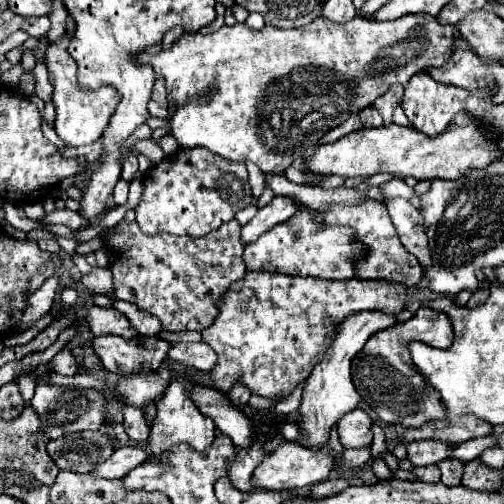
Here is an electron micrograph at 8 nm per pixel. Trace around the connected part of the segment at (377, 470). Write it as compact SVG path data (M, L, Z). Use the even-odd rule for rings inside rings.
M374 458L372 470L380 481L392 480L392 472L381 458Z

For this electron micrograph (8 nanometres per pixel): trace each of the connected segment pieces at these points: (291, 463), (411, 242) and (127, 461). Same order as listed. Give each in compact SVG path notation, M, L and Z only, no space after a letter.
M284 443L274 453L266 455L264 461L254 469L252 483L258 489L266 489L266 491L282 491L282 489L292 491L292 489L310 487L310 485L324 481L332 467L334 467L334 455L332 453L312 451L312 449L302 447L298 443Z
M394 197L394 199L386 201L386 207L390 211L392 223L398 231L402 245L412 255L418 257L422 267L428 267L428 263L432 263L432 257L430 257L430 249L428 249L424 221L420 219L420 211L410 201L406 201L402 197Z
M128 445L122 449L116 449L110 459L106 459L100 467L96 467L92 473L106 477L106 479L120 479L140 463L148 459L146 451L140 445Z

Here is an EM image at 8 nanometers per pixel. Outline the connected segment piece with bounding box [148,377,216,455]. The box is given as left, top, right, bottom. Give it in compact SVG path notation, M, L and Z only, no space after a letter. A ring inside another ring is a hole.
M176 377L168 385L168 391L164 391L164 399L160 399L160 403L158 403L158 417L154 419L150 439L148 439L148 447L154 455L160 455L162 451L166 451L178 443L188 443L196 451L204 451L214 441L214 435L216 435L214 421L210 417L204 417L200 413L200 409L196 407L196 403L192 401L192 397L190 397L192 387L194 385L188 383L188 379Z

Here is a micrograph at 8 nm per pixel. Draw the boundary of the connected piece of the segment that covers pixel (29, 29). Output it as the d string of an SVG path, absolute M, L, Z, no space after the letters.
M26 17L24 23L20 25L20 31L28 33L30 37L38 37L38 39L46 37L48 29L50 29L48 17Z

